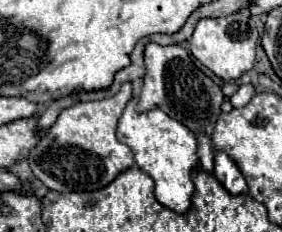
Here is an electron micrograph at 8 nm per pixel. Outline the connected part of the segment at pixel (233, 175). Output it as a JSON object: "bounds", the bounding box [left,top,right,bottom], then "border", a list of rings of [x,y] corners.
{"bounds":[213,151,247,195],"border":[[[215,151],[215,167],[213,167],[215,177],[225,185],[225,189],[233,195],[247,193],[247,183],[243,173],[239,171],[237,163],[225,153],[225,151]]]}

